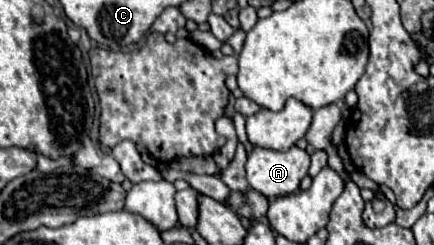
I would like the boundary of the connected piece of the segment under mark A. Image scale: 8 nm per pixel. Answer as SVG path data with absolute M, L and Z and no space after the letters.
M255 147L245 165L249 187L269 199L291 195L307 175L309 163L311 155L299 147L291 147L289 151Z

